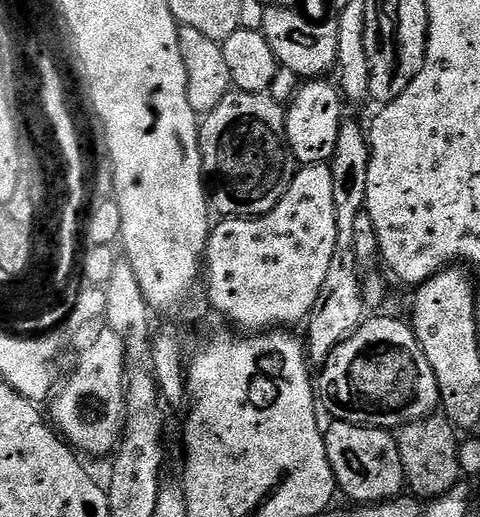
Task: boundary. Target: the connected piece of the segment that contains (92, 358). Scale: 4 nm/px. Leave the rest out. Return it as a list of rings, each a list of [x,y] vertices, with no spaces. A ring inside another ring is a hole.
[[[107,326],[101,328],[101,332],[77,354],[76,369],[69,374],[68,381],[60,388],[60,393],[58,388],[50,400],[50,405],[52,404],[50,420],[55,431],[59,432],[73,449],[81,453],[89,452],[92,456],[104,456],[108,451],[109,453],[113,451],[118,440],[118,417],[126,407],[124,341],[118,338],[118,334],[114,334],[112,328]],[[84,400],[100,400],[101,406],[104,407],[104,417],[91,424],[87,414],[84,413]]]

